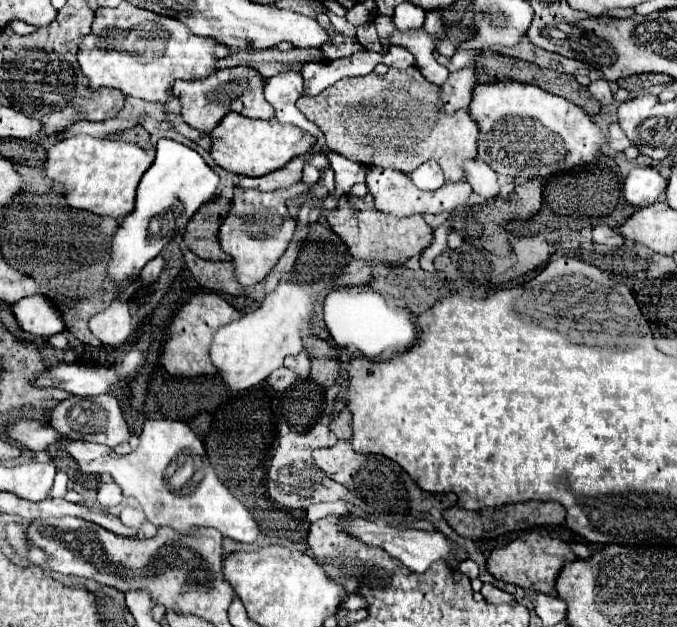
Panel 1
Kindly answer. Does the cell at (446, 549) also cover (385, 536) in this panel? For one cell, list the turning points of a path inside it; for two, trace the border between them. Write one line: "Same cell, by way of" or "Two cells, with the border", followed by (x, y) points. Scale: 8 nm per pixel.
Same cell, by way of (402, 534)

